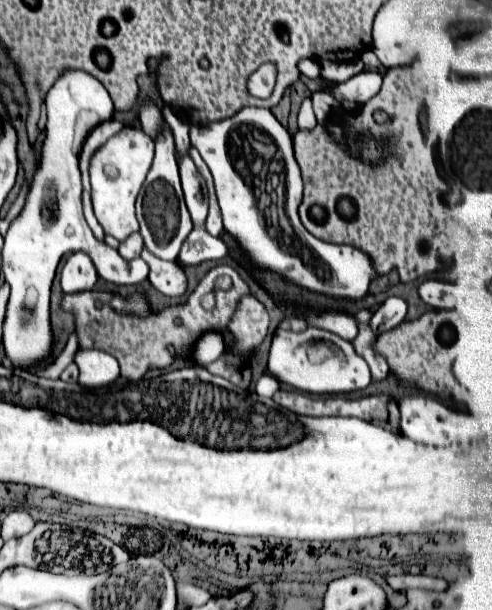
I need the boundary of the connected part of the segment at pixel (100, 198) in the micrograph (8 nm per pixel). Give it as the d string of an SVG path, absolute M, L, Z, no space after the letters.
M123 127L91 157L89 177L91 177L93 211L103 231L119 241L125 241L131 233L139 231L139 223L135 217L135 199L147 177L151 161L153 161L153 139L143 129L135 127Z

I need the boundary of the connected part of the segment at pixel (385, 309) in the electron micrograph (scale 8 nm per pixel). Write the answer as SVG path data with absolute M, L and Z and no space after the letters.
M391 296L377 309L377 313L371 317L369 325L375 335L381 335L381 333L397 327L406 318L407 312L408 304L405 299Z

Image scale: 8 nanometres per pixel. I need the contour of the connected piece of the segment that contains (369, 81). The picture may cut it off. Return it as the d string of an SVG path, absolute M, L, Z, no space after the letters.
M363 71L359 75L355 75L353 79L345 81L345 83L337 84L330 90L330 94L337 101L349 99L361 105L361 101L369 101L371 97L375 97L381 89L381 73L373 73L373 71Z

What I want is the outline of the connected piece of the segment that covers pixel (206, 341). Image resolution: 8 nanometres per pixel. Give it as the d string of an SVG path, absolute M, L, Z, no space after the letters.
M205 333L197 345L195 345L195 351L193 351L193 361L197 365L209 365L211 361L219 359L221 353L225 351L225 345L223 345L223 337L219 333Z

